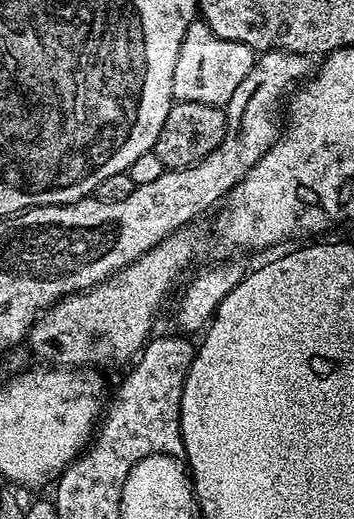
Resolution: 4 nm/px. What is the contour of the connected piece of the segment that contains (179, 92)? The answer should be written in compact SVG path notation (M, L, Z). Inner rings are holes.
M193 22L182 38L182 46L178 50L178 62L174 62L174 86L172 95L177 101L202 102L203 104L227 105L228 99L238 90L242 78L250 74L250 70L256 65L257 53L243 42L230 42L226 38L218 38L214 30L203 22Z

